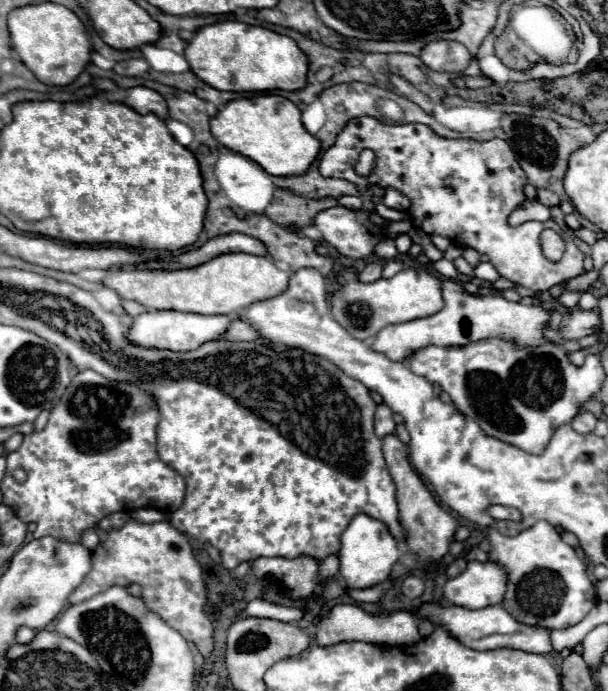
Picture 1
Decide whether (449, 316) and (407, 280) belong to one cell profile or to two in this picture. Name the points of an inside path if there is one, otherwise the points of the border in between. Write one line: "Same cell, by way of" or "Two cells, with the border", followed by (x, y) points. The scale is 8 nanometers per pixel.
Two cells, with the border (368, 341), (388, 325), (407, 323), (414, 319), (429, 317), (441, 311), (445, 305), (442, 279)

